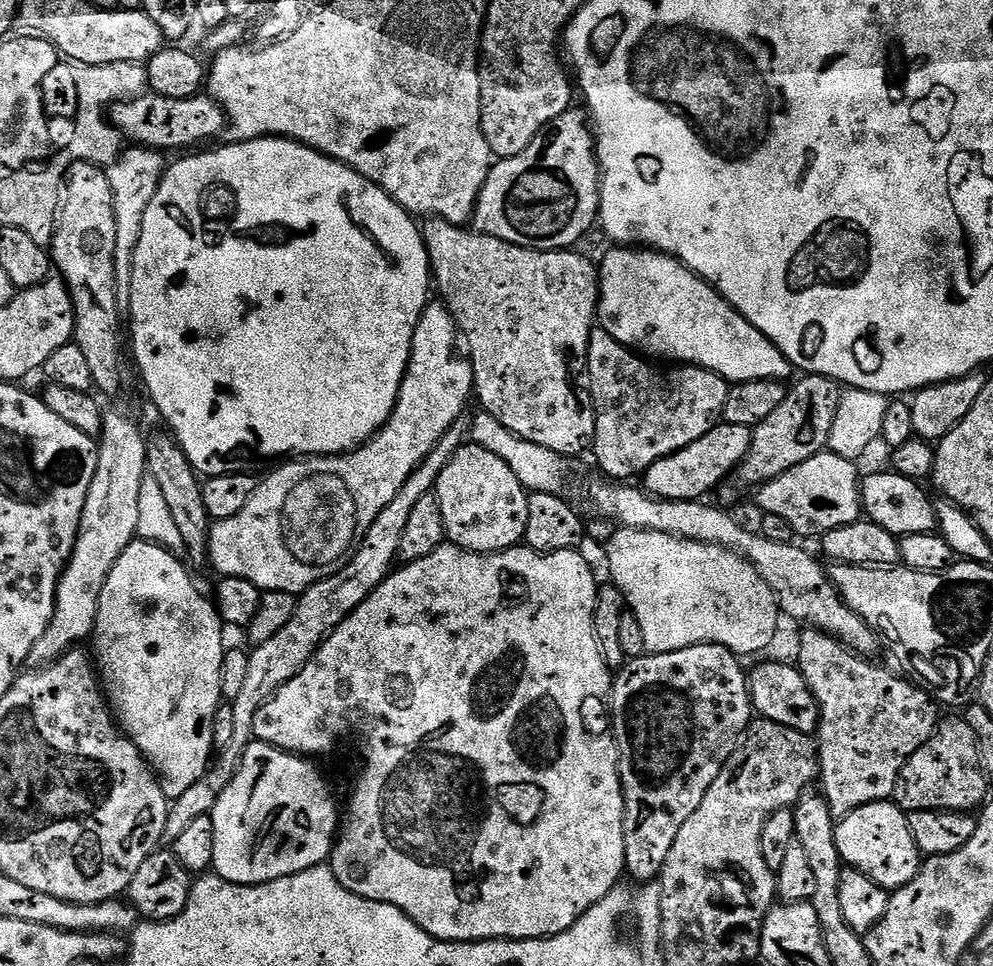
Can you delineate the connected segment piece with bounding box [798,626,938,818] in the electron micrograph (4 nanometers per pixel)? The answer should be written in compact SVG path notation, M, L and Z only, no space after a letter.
M811 626L805 627L803 631L800 636L798 667L820 707L818 784L819 787L824 787L822 795L830 806L833 817L839 818L858 810L858 806L895 797L902 766L906 766L908 759L936 733L936 704L910 681L895 676L890 669L883 668L880 664L871 664L868 661L871 659L865 658L859 652L853 652L848 645L827 632Z

